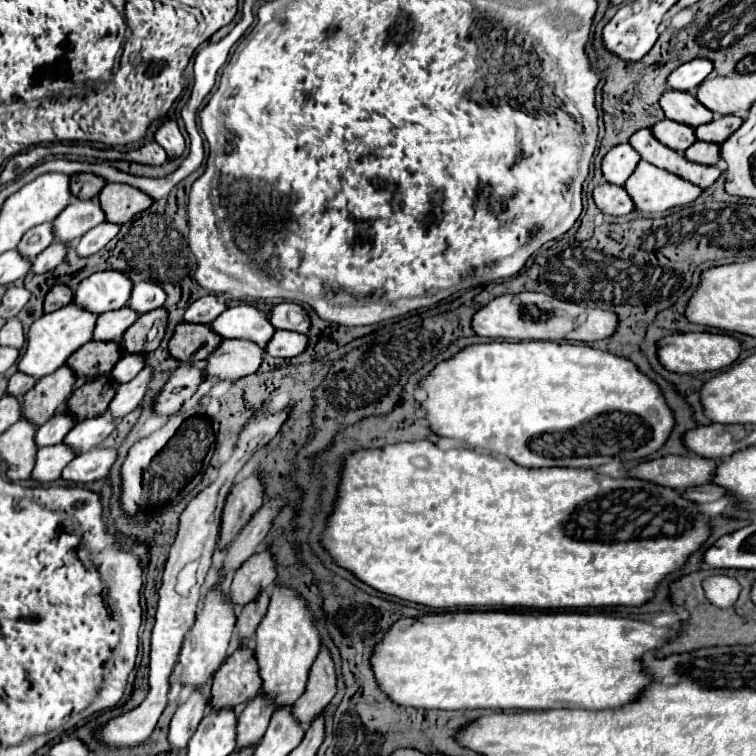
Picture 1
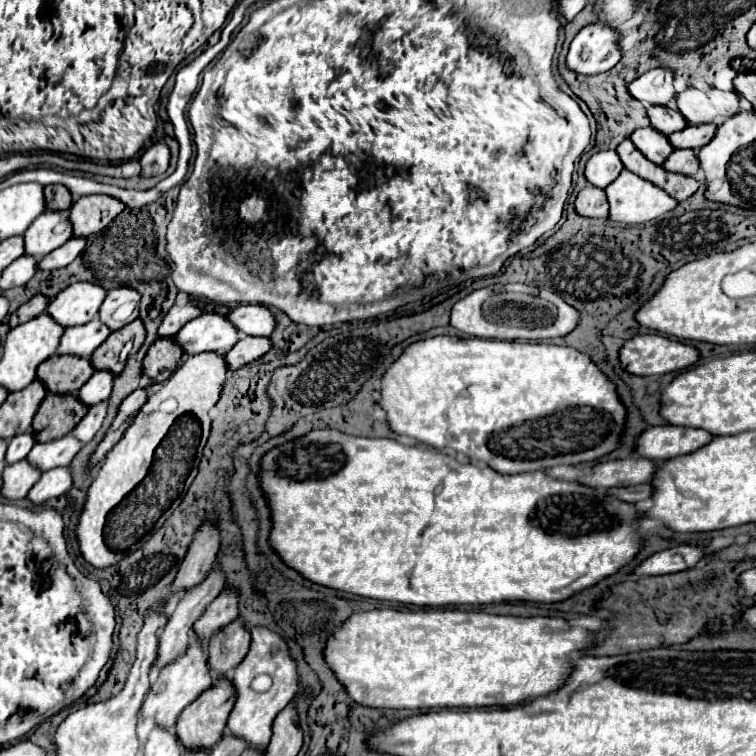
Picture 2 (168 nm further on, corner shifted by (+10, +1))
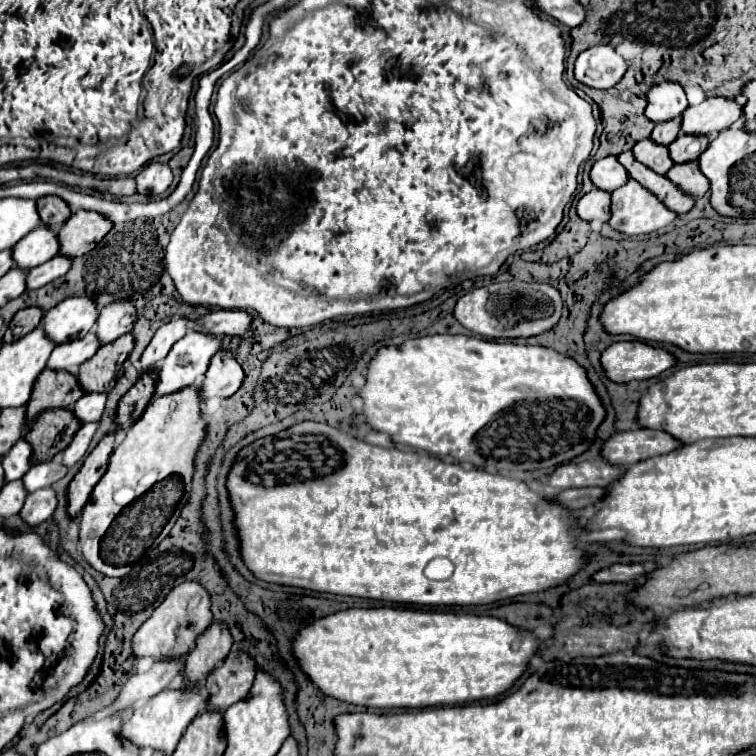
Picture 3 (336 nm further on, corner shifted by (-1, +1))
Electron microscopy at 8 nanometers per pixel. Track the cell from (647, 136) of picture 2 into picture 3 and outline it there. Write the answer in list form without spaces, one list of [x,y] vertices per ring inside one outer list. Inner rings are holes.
[[[644,139],[644,141],[636,143],[632,153],[640,163],[644,163],[646,167],[650,167],[652,171],[656,171],[660,175],[666,175],[668,169],[674,165],[670,155],[668,155],[668,149],[664,149],[662,145],[656,145],[650,139]]]

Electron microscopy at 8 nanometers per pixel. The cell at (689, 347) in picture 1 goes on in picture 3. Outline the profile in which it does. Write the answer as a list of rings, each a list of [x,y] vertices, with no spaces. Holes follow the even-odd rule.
[[[620,341],[602,351],[600,365],[610,381],[628,383],[660,375],[674,365],[674,357],[640,341]]]

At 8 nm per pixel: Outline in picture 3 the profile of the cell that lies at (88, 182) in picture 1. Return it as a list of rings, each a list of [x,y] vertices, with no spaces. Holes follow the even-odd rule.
[[[42,197],[36,201],[40,221],[48,227],[58,227],[70,217],[70,207],[58,197]]]

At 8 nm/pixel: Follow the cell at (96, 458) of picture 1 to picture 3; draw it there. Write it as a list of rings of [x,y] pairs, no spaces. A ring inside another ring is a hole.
[[[48,487],[42,491],[34,491],[26,497],[24,507],[20,509],[20,517],[26,525],[38,527],[40,523],[52,517],[54,509],[56,509],[56,493]]]

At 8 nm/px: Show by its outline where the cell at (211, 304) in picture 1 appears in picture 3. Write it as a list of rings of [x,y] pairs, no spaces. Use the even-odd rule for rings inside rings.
[[[184,317],[162,325],[140,357],[142,373],[154,371],[158,367],[158,361],[164,359],[164,355],[168,355],[172,343],[176,343],[176,339],[180,339],[186,331],[188,331],[188,319],[184,319]]]

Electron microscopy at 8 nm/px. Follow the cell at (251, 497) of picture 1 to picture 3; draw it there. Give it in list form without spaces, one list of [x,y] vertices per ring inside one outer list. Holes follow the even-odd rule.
[[[200,583],[176,585],[136,631],[132,639],[132,653],[134,657],[154,657],[154,661],[184,657],[194,647],[198,635],[202,635],[210,625],[212,625],[212,613],[206,589]]]

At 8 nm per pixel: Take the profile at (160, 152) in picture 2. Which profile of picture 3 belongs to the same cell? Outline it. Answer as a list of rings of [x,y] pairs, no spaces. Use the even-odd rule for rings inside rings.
[[[150,163],[136,175],[136,193],[144,195],[162,195],[172,183],[172,171],[168,165]]]

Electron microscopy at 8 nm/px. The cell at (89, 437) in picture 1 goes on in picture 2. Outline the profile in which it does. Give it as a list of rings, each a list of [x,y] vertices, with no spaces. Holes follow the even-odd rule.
[[[65,435],[61,439],[49,441],[49,443],[35,443],[35,447],[27,455],[27,459],[33,465],[37,465],[41,471],[49,471],[53,467],[69,465],[71,459],[81,451],[81,447],[83,447],[83,443],[77,437]]]

